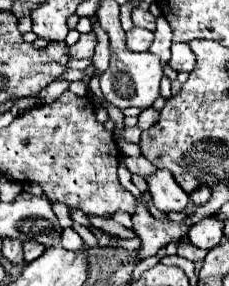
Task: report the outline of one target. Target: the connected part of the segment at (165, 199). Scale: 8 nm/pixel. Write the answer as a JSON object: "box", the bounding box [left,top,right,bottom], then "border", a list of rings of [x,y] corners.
{"box":[145,170,189,212],"border":[[[155,170],[155,174],[145,176],[145,180],[149,184],[153,204],[161,212],[169,212],[169,210],[183,212],[189,196],[181,190],[181,186],[177,186],[177,182],[175,182],[173,174],[169,174],[169,170]]]}

